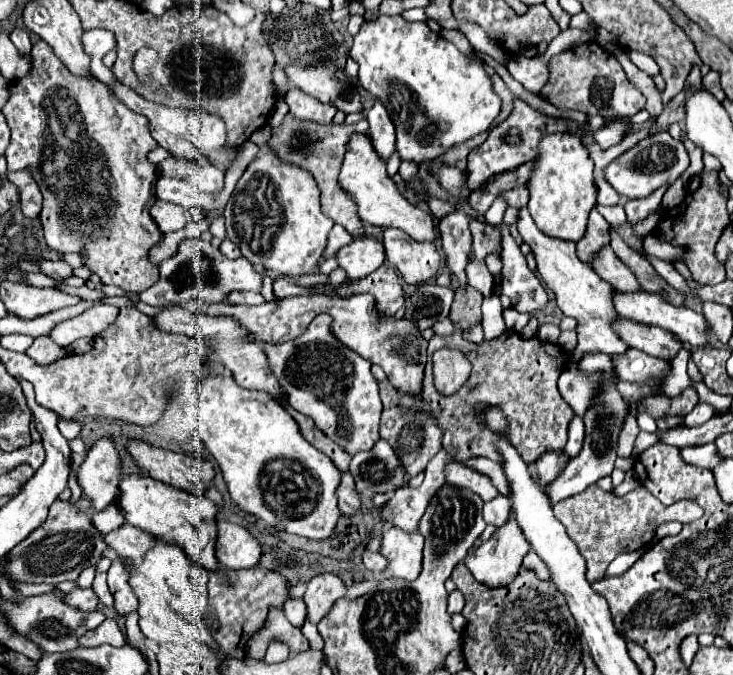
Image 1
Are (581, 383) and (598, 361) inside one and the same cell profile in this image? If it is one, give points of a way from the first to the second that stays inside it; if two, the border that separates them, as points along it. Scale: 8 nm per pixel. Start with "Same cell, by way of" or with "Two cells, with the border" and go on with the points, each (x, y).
Two cells, with the border (578, 362), (582, 372), (601, 374), (601, 388), (596, 392), (592, 405), (586, 410), (583, 417)

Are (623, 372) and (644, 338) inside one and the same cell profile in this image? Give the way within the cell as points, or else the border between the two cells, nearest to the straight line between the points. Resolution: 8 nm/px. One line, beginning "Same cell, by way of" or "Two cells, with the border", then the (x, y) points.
Two cells, with the border (631, 347), (641, 350), (643, 353), (649, 354), (650, 356), (661, 358), (661, 361), (663, 363)

